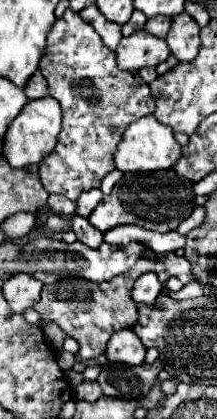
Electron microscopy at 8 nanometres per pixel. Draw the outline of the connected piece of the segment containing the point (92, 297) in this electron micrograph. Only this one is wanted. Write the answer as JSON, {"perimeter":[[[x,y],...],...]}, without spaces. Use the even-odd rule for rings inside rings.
{"perimeter":[[[170,253],[166,261],[140,259],[132,269],[128,269],[128,273],[122,273],[120,277],[114,277],[112,281],[92,283],[92,281],[84,281],[80,277],[66,277],[66,279],[52,283],[52,285],[44,285],[42,287],[42,301],[38,301],[38,305],[34,309],[40,313],[42,323],[56,321],[58,327],[66,335],[70,333],[68,337],[78,341],[78,345],[80,345],[78,355],[84,361],[96,359],[96,357],[104,355],[106,343],[114,331],[120,331],[124,327],[132,327],[138,321],[138,311],[134,309],[134,301],[130,297],[130,291],[132,291],[134,281],[144,273],[156,273],[162,285],[170,277],[178,277],[184,285],[190,281],[198,281],[192,273],[190,261],[186,257],[176,257],[174,253]],[[72,333],[76,333],[76,335],[72,335]]]}

